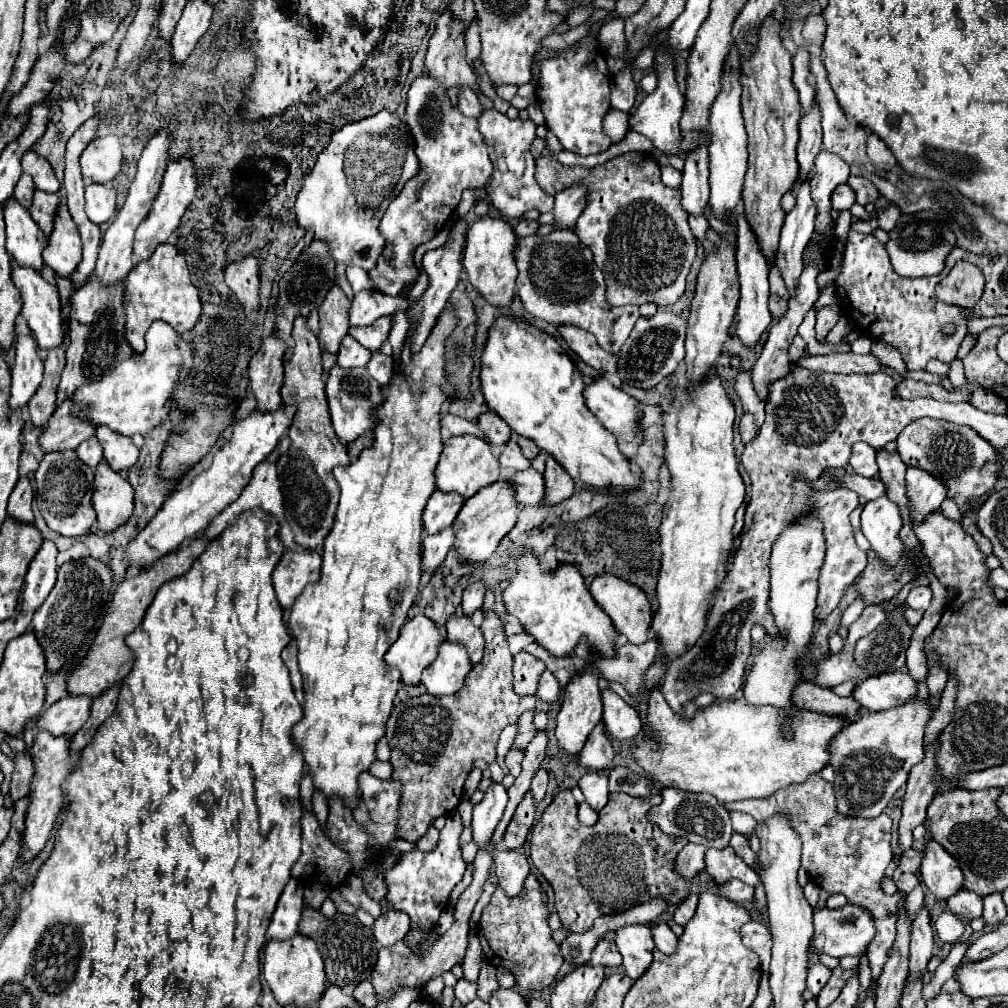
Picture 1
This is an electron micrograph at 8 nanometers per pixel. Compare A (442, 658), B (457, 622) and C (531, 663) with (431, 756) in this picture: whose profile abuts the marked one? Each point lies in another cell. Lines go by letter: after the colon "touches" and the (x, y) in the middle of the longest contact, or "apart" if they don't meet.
A: touches (455, 692)
B: touches (484, 646)
C: touches (512, 683)

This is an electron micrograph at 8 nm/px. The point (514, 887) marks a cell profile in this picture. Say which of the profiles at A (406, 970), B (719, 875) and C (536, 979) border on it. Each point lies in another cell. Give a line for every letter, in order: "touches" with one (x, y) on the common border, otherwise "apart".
A: touches (493, 861)
B: apart
C: touches (516, 895)

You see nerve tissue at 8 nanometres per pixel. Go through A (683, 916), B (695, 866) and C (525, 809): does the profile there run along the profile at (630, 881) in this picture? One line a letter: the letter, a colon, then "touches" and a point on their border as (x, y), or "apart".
A: touches (685, 898)
B: touches (674, 867)
C: touches (530, 832)

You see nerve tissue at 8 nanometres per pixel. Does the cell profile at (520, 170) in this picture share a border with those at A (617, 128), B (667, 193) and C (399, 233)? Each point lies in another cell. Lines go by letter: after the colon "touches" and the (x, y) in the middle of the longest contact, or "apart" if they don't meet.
A: apart
B: touches (537, 182)
C: touches (486, 151)

